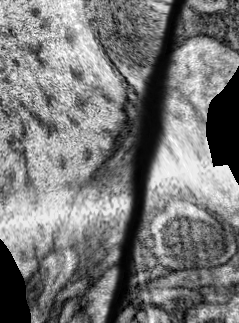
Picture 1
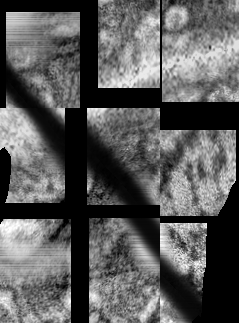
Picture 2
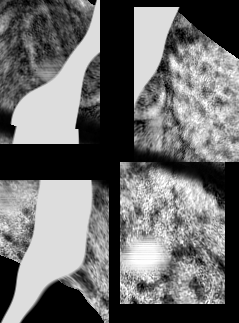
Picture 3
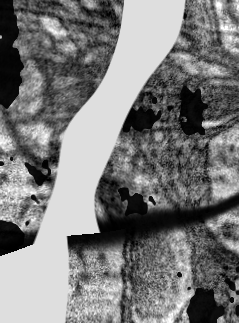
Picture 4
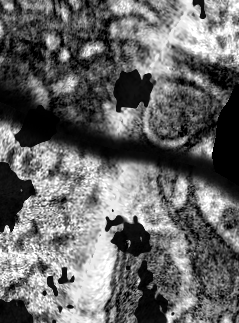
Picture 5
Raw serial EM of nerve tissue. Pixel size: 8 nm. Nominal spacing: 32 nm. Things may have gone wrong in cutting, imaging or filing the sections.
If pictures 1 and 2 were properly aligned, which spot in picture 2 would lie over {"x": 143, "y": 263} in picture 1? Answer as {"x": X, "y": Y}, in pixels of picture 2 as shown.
{"x": 69, "y": 79}

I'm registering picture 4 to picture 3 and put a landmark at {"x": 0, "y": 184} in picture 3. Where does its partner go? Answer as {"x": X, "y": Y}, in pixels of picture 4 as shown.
{"x": 10, "y": 147}

